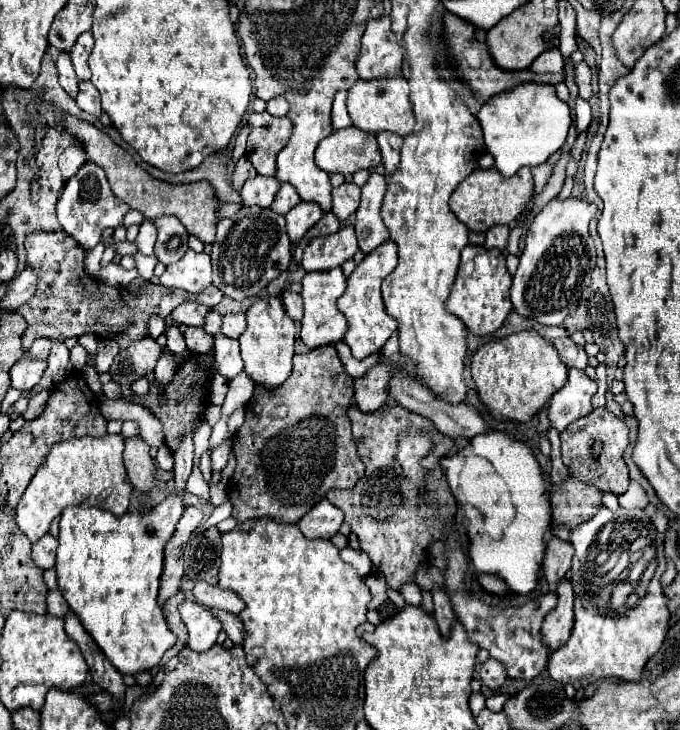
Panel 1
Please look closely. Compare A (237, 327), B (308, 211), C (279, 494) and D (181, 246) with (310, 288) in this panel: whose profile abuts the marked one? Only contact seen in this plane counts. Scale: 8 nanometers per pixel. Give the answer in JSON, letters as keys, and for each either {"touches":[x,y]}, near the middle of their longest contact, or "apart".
{"A":"apart","B":"apart","C":{"touches":[322,345]},"D":"apart"}

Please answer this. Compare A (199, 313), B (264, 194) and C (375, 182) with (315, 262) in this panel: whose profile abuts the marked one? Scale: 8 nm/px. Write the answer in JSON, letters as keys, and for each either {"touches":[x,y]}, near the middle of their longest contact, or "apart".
{"A":"apart","B":"apart","C":{"touches":[356,238]}}

